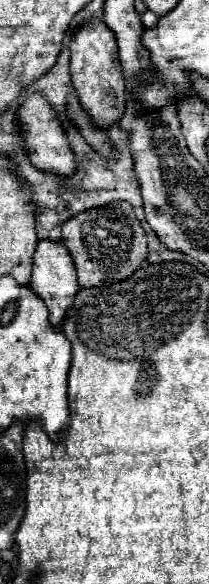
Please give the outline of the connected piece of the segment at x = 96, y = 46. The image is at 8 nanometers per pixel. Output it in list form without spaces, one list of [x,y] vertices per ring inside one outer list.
[[[91,19],[71,39],[71,81],[83,111],[93,123],[107,129],[121,119],[125,111],[125,81],[119,65],[115,33],[101,19]]]

